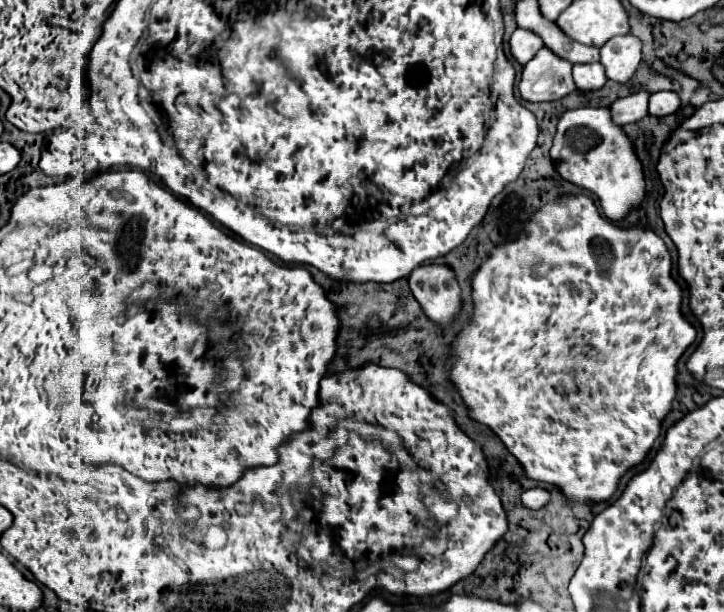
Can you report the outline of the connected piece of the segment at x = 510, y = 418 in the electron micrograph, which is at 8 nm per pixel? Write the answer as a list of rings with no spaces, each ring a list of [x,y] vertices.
[[[585,195],[561,197],[561,199],[555,201],[555,203],[547,203],[541,211],[537,211],[537,213],[531,217],[531,221],[525,225],[525,229],[521,231],[521,235],[519,235],[517,241],[499,245],[499,247],[495,247],[495,249],[491,251],[489,259],[485,259],[483,265],[481,265],[481,269],[473,275],[473,301],[475,301],[475,315],[473,315],[471,325],[465,327],[465,329],[461,331],[461,335],[459,335],[459,339],[453,343],[453,357],[455,357],[455,361],[453,361],[453,369],[451,369],[451,381],[453,381],[453,385],[459,389],[463,401],[467,403],[469,415],[471,415],[475,421],[479,421],[479,423],[491,427],[491,429],[499,435],[499,439],[503,439],[503,443],[507,445],[507,449],[509,449],[509,451],[521,461],[521,465],[525,467],[525,475],[527,475],[529,479],[557,485],[571,501],[589,501],[589,499],[591,499],[591,501],[605,501],[605,499],[609,499],[609,497],[615,493],[615,489],[617,489],[619,477],[621,477],[629,467],[633,467],[635,463],[641,463],[641,461],[645,459],[647,451],[653,447],[655,439],[659,437],[659,433],[661,433],[661,421],[663,421],[663,417],[671,411],[671,401],[673,401],[673,397],[675,397],[675,373],[677,373],[675,365],[677,365],[677,359],[679,359],[679,357],[683,355],[683,351],[695,341],[695,329],[689,325],[687,319],[683,319],[681,309],[679,309],[679,305],[681,305],[681,287],[679,287],[679,283],[671,277],[671,257],[669,257],[669,251],[667,251],[665,243],[663,243],[651,229],[641,229],[641,227],[619,229],[619,227],[615,227],[611,221],[607,221],[607,219],[597,211],[595,203],[593,203],[589,197],[585,197]]]

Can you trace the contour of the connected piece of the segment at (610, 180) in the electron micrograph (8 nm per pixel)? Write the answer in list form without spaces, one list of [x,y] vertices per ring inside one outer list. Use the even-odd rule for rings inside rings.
[[[579,107],[565,111],[557,123],[549,155],[555,163],[555,171],[565,181],[599,199],[607,219],[621,221],[641,207],[647,187],[639,157],[635,155],[635,143],[621,125],[613,123],[609,107]]]

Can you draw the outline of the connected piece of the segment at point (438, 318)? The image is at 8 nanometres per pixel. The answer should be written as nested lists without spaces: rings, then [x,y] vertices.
[[[421,265],[409,275],[409,287],[423,307],[423,313],[447,329],[459,317],[461,309],[461,287],[455,271],[447,265]]]

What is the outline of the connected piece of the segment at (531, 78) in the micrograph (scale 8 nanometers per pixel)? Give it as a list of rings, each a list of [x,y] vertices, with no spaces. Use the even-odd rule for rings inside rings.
[[[547,47],[523,67],[519,81],[521,97],[527,101],[557,101],[571,91],[575,91],[575,81],[571,75],[571,63],[559,59]]]

